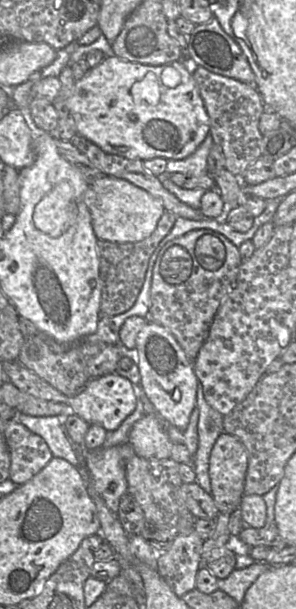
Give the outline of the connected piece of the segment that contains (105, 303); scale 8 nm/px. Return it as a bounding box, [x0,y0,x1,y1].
[97,210,177,316]

